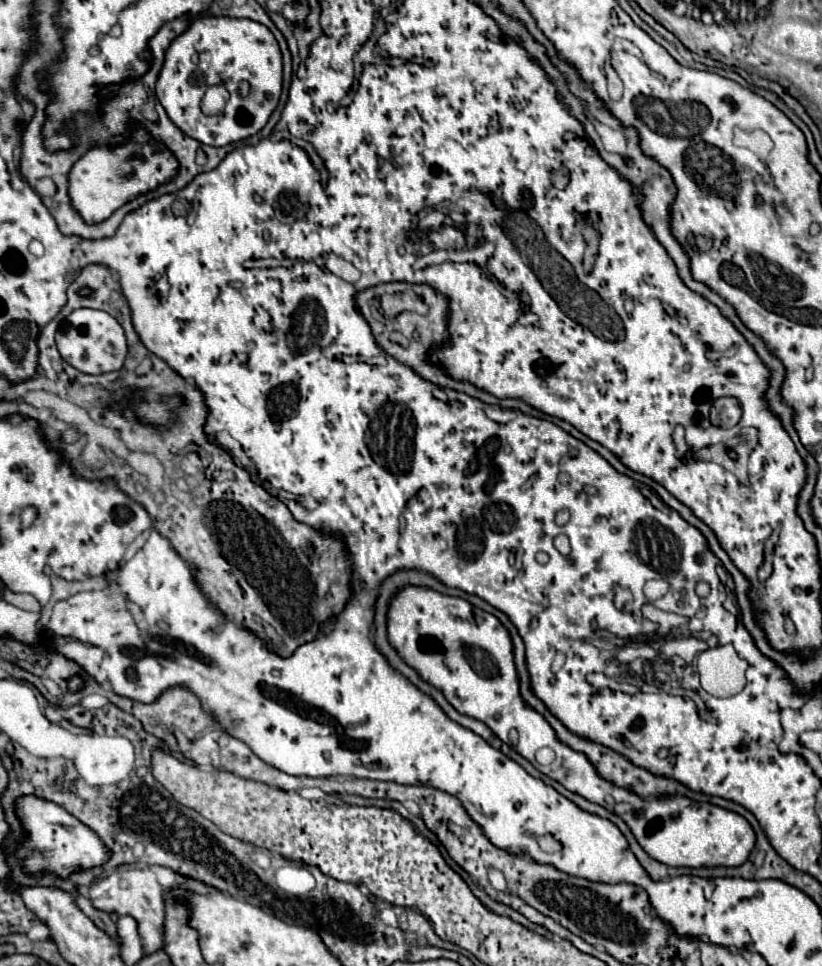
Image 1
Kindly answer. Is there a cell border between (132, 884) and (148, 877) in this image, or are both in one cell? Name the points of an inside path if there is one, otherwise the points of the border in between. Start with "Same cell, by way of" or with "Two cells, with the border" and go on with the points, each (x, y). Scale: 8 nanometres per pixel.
Same cell, by way of (140, 882)

